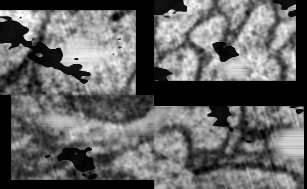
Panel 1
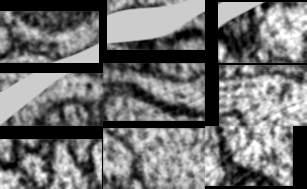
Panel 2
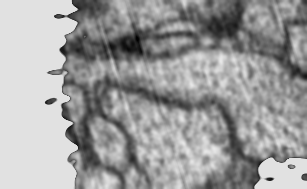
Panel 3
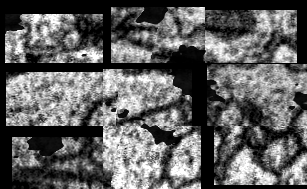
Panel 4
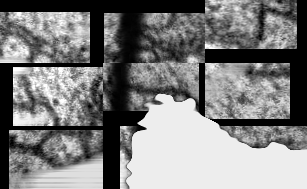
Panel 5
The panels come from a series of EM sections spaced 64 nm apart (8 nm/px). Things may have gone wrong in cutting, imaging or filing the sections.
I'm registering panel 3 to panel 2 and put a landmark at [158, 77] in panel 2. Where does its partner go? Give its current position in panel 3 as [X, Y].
[149, 60]

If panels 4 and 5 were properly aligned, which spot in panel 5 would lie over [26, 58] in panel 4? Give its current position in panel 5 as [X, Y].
[256, 44]

